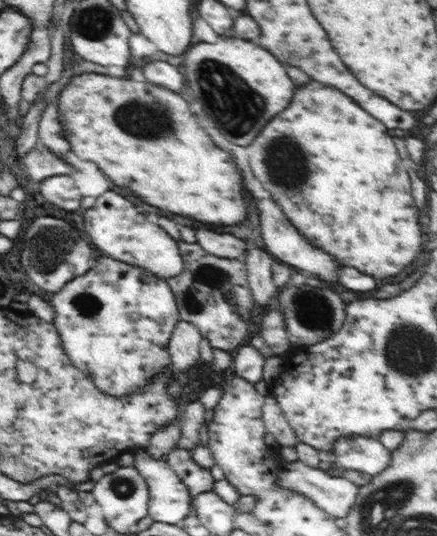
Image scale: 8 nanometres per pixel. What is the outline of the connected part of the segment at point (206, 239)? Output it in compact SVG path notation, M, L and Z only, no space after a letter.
M196 228L196 238L198 244L210 254L217 258L243 260L249 246L247 241L240 240L232 234L218 234L206 228Z

